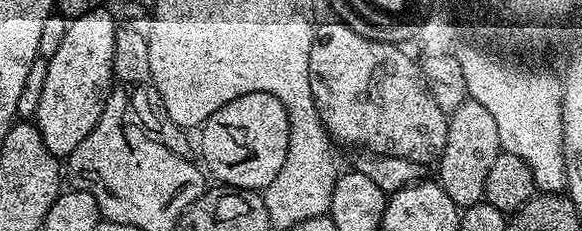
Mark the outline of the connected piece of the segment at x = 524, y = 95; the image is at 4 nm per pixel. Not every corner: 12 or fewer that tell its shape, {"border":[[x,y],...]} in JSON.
{"border":[[462,58],[469,98],[542,193],[566,191],[555,76]]}

